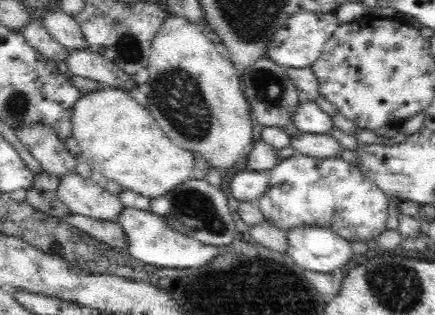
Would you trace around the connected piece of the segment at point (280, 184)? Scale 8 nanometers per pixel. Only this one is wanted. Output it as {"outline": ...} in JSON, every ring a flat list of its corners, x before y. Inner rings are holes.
{"outline":[[296,153,280,161,270,171,268,187,258,201,266,221,282,231,294,231,296,227,324,227,350,243,368,243,386,231,388,195,356,165,338,157,316,159]]}

